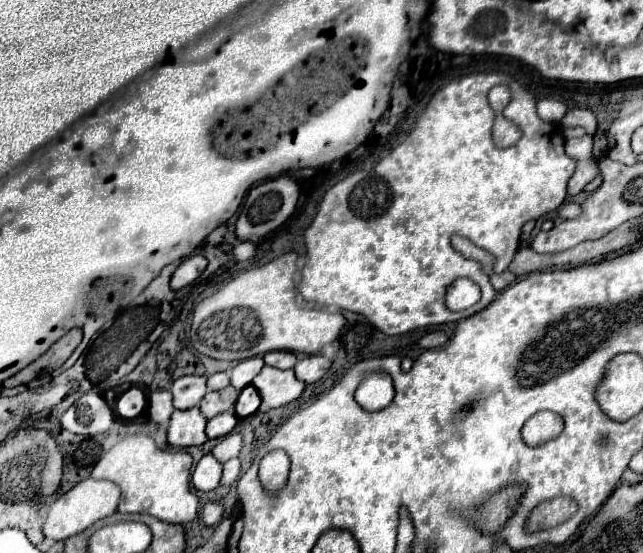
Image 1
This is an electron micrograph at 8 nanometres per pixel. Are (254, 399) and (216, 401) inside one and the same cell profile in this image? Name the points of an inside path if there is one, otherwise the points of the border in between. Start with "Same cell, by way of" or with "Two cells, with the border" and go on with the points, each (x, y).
Two cells, with the border (235, 411), (236, 400), (239, 398), (239, 391)

